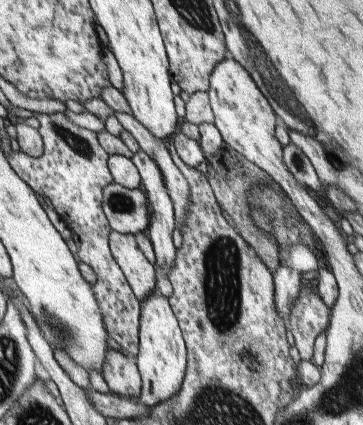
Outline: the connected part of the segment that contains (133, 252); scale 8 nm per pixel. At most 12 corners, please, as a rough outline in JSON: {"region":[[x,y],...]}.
{"region":[[112,230],[108,247],[142,302],[159,271],[134,235]]}

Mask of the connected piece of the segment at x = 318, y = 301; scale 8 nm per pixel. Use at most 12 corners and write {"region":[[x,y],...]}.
{"region":[[301,287],[288,328],[302,361],[329,325],[331,308]]}

